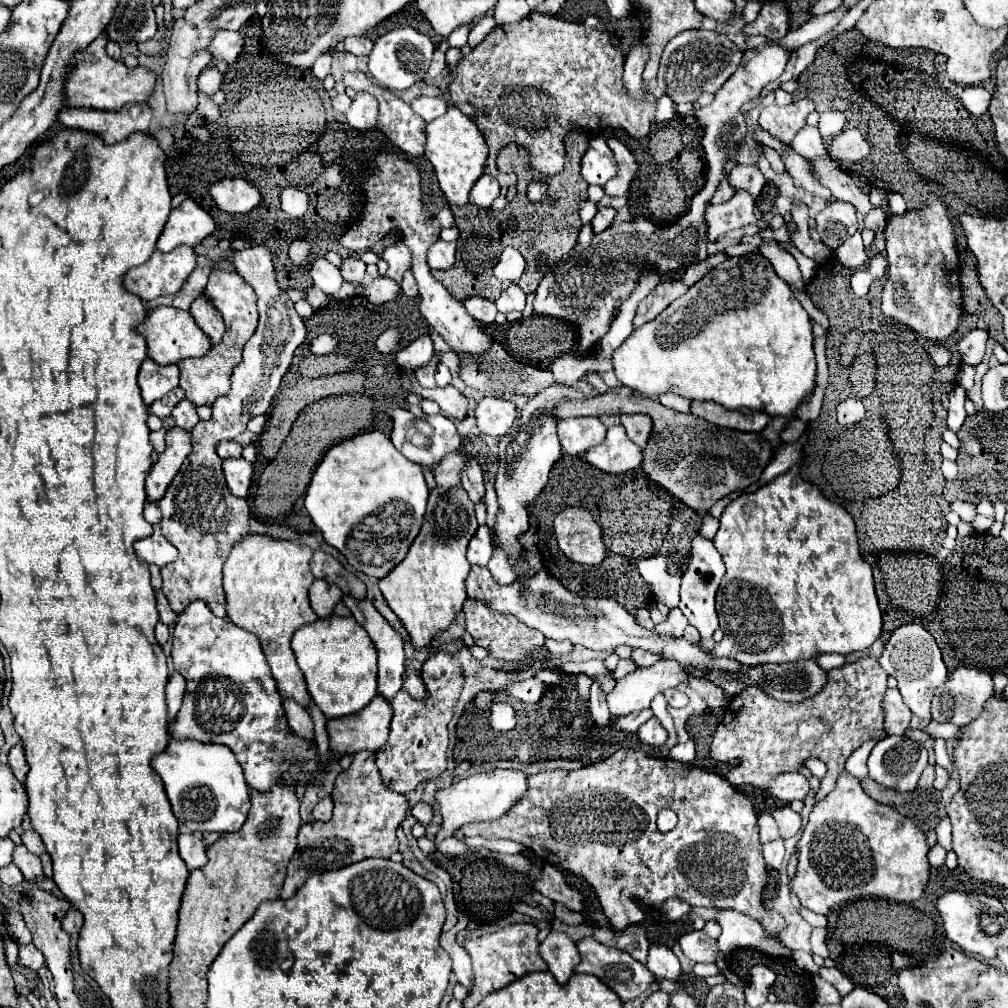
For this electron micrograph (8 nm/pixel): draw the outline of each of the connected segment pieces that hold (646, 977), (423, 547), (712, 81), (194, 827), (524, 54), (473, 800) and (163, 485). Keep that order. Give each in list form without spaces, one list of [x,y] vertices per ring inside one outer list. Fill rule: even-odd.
[[[593,937],[581,939],[577,943],[577,947],[579,947],[579,953],[581,953],[581,963],[575,967],[575,973],[589,973],[589,975],[599,977],[605,985],[609,985],[621,997],[621,1001],[631,1001],[639,995],[643,995],[649,989],[649,985],[655,981],[653,973],[645,965],[641,965],[633,957],[629,957],[625,951],[601,945]]]
[[[437,487],[431,491],[423,527],[415,537],[415,543],[409,547],[407,557],[379,581],[379,589],[387,605],[407,629],[415,649],[431,645],[437,633],[445,633],[455,623],[457,611],[463,611],[463,603],[467,599],[465,577],[471,567],[465,553],[471,535],[479,527],[473,507],[473,501],[461,487]]]
[[[691,29],[673,37],[661,55],[657,83],[675,105],[693,103],[701,93],[715,93],[741,65],[743,51],[723,33]]]
[[[171,739],[167,749],[157,755],[151,765],[163,779],[175,817],[185,823],[189,831],[217,831],[223,835],[237,833],[243,827],[251,809],[251,791],[229,747]]]
[[[531,13],[519,23],[495,27],[469,55],[461,55],[461,49],[449,49],[445,57],[449,75],[453,75],[453,81],[447,87],[453,105],[459,107],[461,103],[469,103],[471,107],[475,107],[477,113],[483,113],[473,115],[473,121],[477,121],[477,127],[489,147],[485,173],[493,175],[503,189],[517,185],[515,175],[505,175],[495,167],[495,155],[507,143],[517,143],[519,147],[523,147],[529,155],[529,169],[533,173],[549,177],[557,175],[563,169],[563,139],[569,131],[585,129],[589,135],[599,135],[607,127],[613,127],[625,129],[631,137],[641,139],[649,133],[651,119],[655,115],[653,105],[643,101],[631,101],[625,95],[625,87],[621,81],[623,55],[609,43],[609,35],[589,29],[581,23],[567,23],[551,15]]]
[[[493,769],[485,773],[477,773],[471,777],[465,777],[447,789],[437,791],[437,801],[439,801],[439,813],[443,815],[443,831],[435,835],[434,843],[438,844],[443,839],[449,837],[455,829],[461,825],[473,823],[473,821],[495,821],[501,819],[509,807],[513,807],[521,795],[527,791],[527,779],[529,775],[525,771],[517,769]]]
[[[173,427],[171,431],[167,431],[165,443],[167,443],[165,451],[159,455],[157,463],[151,467],[147,475],[147,495],[151,503],[165,495],[169,483],[173,481],[179,467],[187,459],[191,451],[191,433],[181,431],[181,427]]]

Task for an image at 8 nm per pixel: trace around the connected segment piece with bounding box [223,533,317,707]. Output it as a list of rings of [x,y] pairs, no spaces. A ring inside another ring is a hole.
[[[247,533],[241,537],[241,543],[233,547],[223,567],[227,617],[231,623],[245,627],[259,637],[279,693],[283,697],[293,697],[303,707],[309,705],[311,697],[305,689],[305,679],[291,651],[291,637],[301,625],[317,621],[307,595],[311,583],[315,581],[309,567],[311,555],[313,549],[303,543],[275,539],[261,533]]]

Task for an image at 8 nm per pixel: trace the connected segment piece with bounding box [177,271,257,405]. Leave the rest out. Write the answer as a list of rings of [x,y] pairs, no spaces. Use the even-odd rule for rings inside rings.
[[[211,271],[209,283],[207,283],[207,293],[209,293],[213,305],[221,311],[227,331],[225,331],[221,343],[217,347],[211,347],[205,357],[183,359],[181,363],[177,363],[181,367],[181,387],[185,389],[187,399],[193,401],[195,405],[213,405],[213,401],[219,395],[225,395],[229,391],[231,369],[241,361],[243,345],[249,341],[249,337],[253,335],[253,331],[257,327],[257,295],[255,295],[253,287],[249,287],[249,283],[245,283],[245,279],[241,279],[241,275],[227,273],[227,271]]]

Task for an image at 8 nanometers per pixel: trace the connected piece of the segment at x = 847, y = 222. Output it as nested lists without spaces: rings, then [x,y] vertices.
[[[831,201],[819,215],[817,215],[817,229],[821,241],[827,245],[843,243],[857,231],[857,215],[855,207],[843,201]]]

